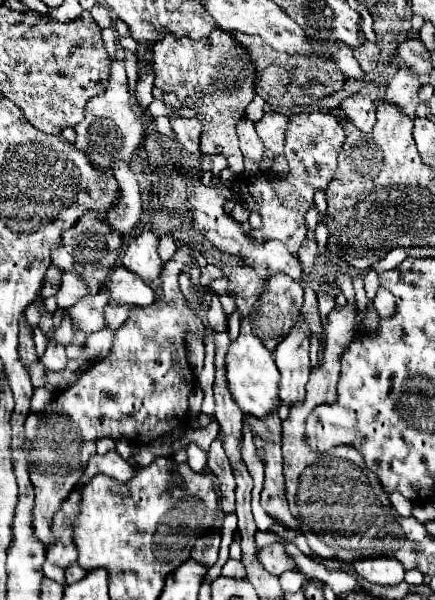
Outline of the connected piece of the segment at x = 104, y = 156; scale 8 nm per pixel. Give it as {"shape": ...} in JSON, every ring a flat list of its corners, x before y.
{"shape":[[113,61,111,81,109,81,107,91,103,95,87,101,85,119,79,125,75,125,75,131,77,131,75,145,77,145,77,149,83,149,89,155,93,165,97,165,101,171,111,173,113,171,111,163,115,159,129,161,135,155,135,151,145,135,143,125,145,125,145,119,141,117,141,113,137,111,137,107,131,101,123,61]]}

